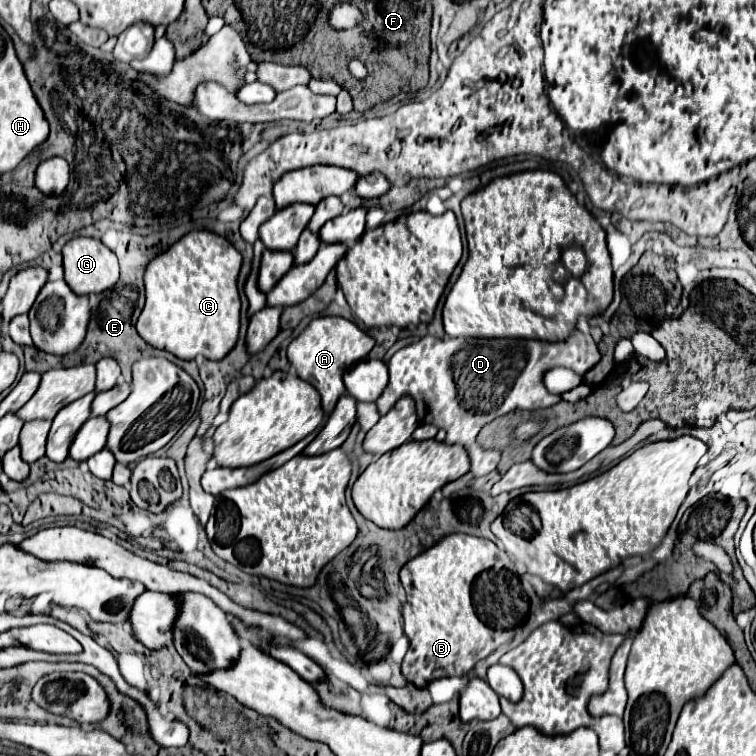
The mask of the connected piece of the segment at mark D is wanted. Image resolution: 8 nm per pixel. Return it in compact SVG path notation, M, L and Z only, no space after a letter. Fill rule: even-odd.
M578 329L568 339L558 343L538 341L538 339L436 339L428 335L392 355L392 359L388 361L390 383L384 389L382 399L378 397L376 405L380 415L384 415L402 395L410 395L420 405L424 403L430 413L430 423L434 423L440 429L446 429L448 433L446 443L460 443L466 447L472 461L470 471L474 473L474 477L480 477L496 469L502 453L498 449L488 449L488 451L482 449L476 443L478 431L492 419L502 417L516 409L536 411L536 409L552 407L554 403L560 401L560 397L552 395L546 389L542 379L544 373L550 371L554 365L564 365L564 367L572 367L578 375L584 375L590 367L594 367L594 363L598 363L598 359L600 359L600 353L592 335L582 333Z

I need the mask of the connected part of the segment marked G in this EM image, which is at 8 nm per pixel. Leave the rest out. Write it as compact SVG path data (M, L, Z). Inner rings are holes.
M76 237L64 245L64 281L76 295L102 293L118 281L118 257L98 239L92 237Z

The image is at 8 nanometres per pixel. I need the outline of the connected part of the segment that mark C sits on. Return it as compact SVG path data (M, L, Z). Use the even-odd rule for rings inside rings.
M190 231L170 249L156 255L148 263L144 275L146 305L136 323L140 337L152 347L170 351L180 359L194 359L196 355L204 355L214 361L222 359L234 347L240 329L240 295L236 287L240 265L242 255L234 249L234 245L212 231Z

